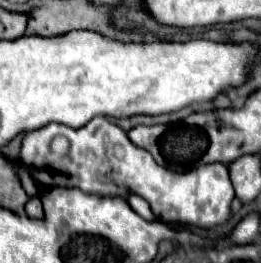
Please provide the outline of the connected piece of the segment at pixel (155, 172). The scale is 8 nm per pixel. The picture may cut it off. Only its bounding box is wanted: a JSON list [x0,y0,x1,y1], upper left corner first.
[19,116,235,228]

